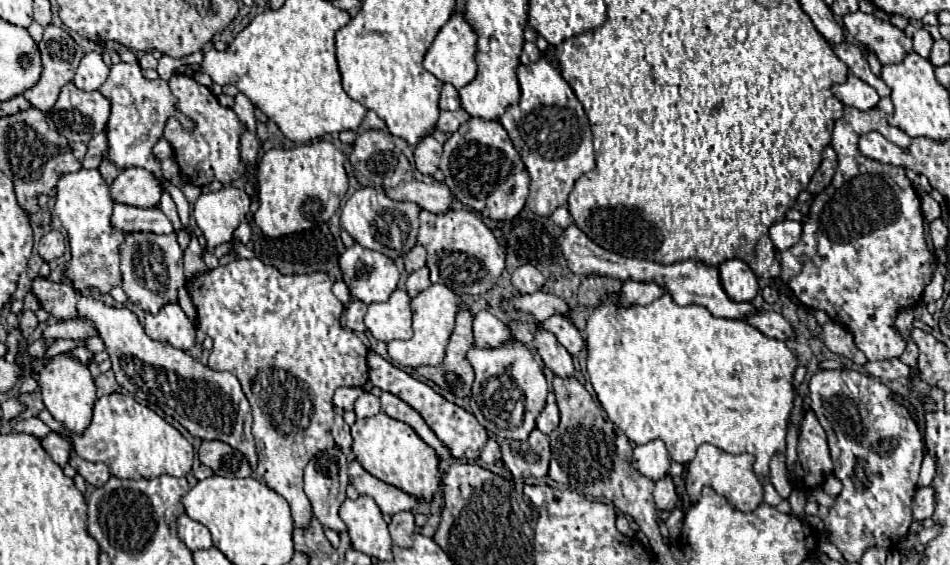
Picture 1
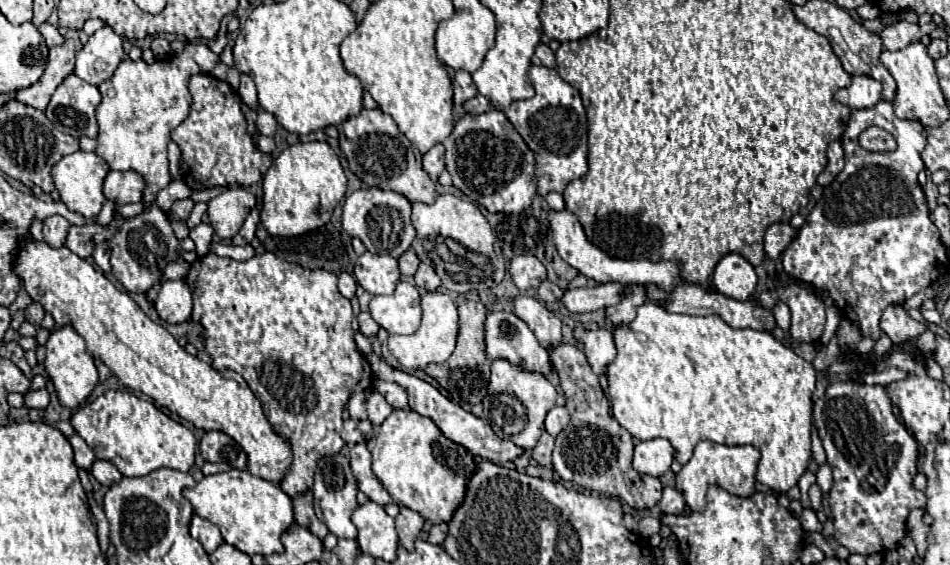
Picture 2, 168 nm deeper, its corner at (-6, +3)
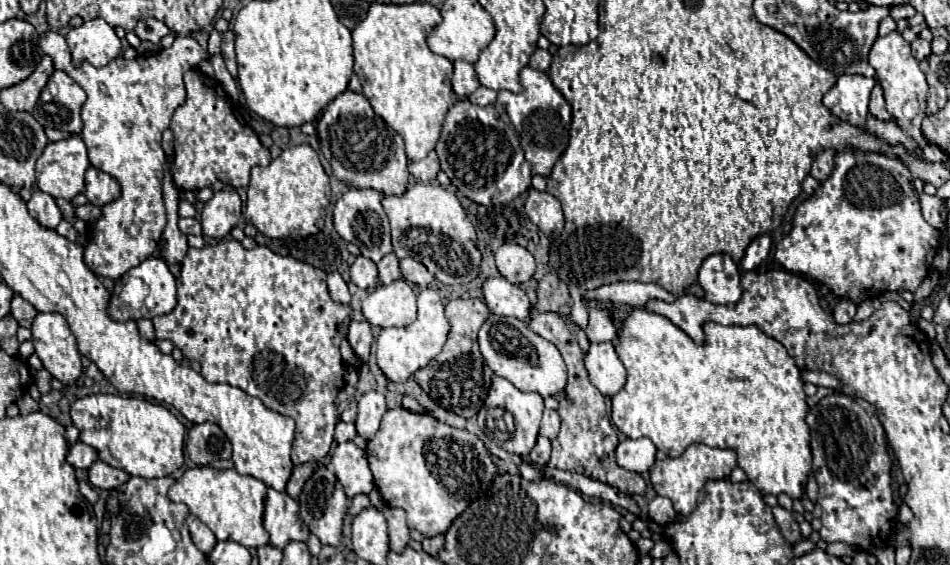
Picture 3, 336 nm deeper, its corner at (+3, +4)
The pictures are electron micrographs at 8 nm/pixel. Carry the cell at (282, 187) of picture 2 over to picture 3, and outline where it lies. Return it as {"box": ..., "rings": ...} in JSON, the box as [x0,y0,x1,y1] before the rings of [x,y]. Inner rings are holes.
{"box":[244,144,330,240],"rings":[[[302,144],[302,146],[286,148],[268,166],[254,166],[252,168],[244,218],[248,222],[252,222],[268,238],[292,238],[292,240],[296,240],[296,238],[304,238],[304,236],[312,236],[312,234],[320,232],[328,204],[330,204],[328,176],[320,164],[318,154],[308,144]]]}

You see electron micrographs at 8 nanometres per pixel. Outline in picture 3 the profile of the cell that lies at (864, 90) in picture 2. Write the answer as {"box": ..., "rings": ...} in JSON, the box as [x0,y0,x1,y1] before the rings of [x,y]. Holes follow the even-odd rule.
{"box":[824,74,876,126],"rings":[[[842,74],[836,84],[824,94],[824,106],[842,122],[864,126],[868,116],[868,98],[876,80],[866,76]]]}

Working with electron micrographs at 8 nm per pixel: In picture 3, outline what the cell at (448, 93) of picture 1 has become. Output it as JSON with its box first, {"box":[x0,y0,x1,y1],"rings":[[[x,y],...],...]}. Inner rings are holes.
{"box":[452,62,480,98],"rings":[[[454,62],[454,76],[452,76],[452,88],[460,98],[468,98],[476,88],[480,86],[474,64],[470,62]]]}

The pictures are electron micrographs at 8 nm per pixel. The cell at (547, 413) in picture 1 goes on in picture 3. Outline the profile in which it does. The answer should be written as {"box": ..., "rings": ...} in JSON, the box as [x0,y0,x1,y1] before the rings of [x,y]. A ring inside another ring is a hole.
{"box":[540,410,560,438],"rings":[[[544,410],[544,418],[542,418],[542,426],[540,426],[540,434],[546,438],[556,438],[560,432],[560,416],[556,410]]]}

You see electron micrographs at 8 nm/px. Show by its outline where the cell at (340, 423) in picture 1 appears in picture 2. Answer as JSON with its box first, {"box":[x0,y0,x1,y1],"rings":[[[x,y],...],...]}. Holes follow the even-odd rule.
{"box":[341,418,365,449],"rings":[[[351,418],[344,421],[341,437],[345,441],[349,449],[351,449],[358,443],[365,442],[365,438],[357,428],[357,423]]]}

